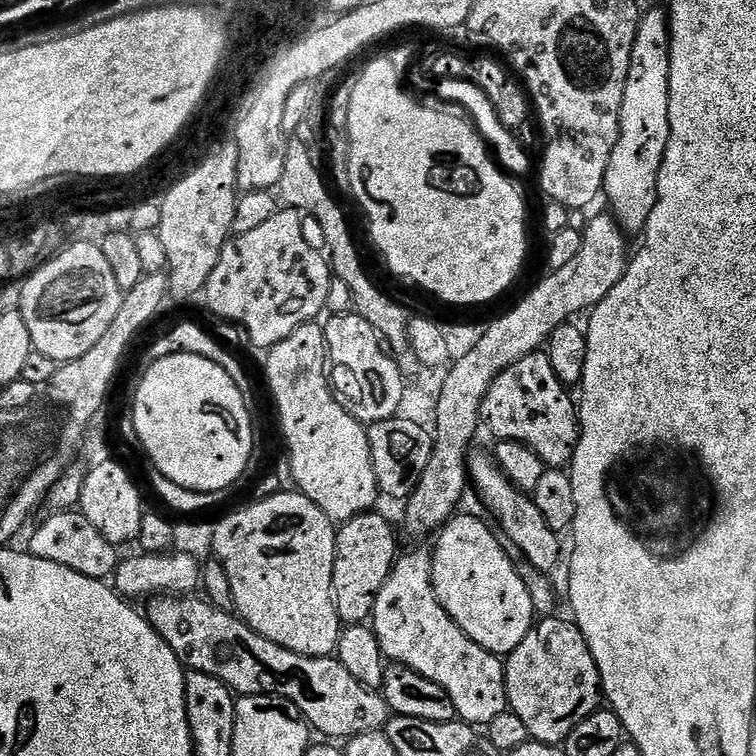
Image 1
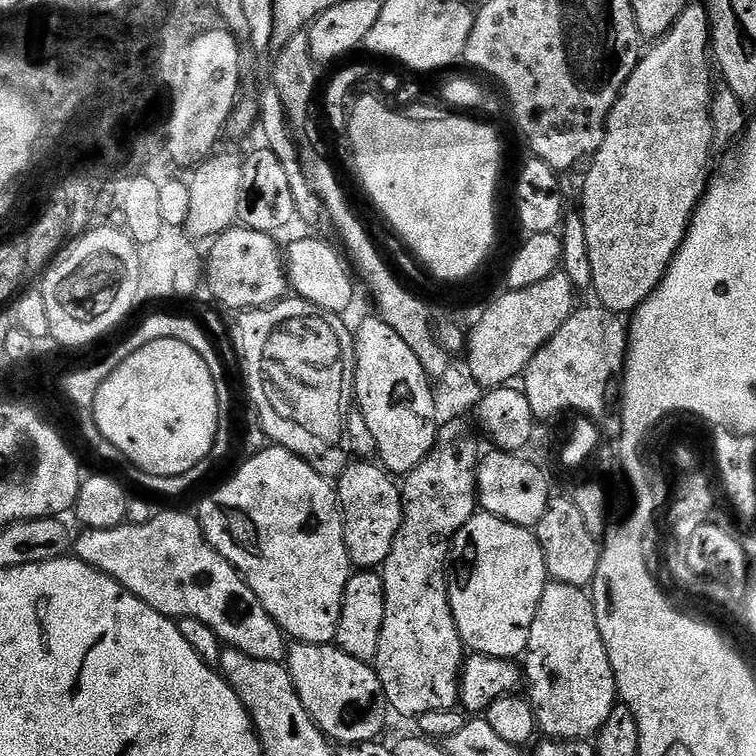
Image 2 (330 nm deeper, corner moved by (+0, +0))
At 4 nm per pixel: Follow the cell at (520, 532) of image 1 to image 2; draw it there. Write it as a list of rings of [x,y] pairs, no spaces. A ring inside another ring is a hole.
[[[550,582],[546,586],[546,590],[542,594],[542,602],[540,610],[537,612],[534,622],[532,623],[532,637],[528,643],[526,653],[526,661],[528,660],[529,668],[526,668],[526,688],[528,684],[527,699],[532,701],[532,709],[536,711],[536,723],[539,731],[545,737],[554,740],[582,740],[585,738],[595,737],[600,727],[606,722],[606,718],[610,718],[610,714],[616,708],[618,703],[618,693],[616,690],[616,675],[612,669],[612,663],[608,657],[608,651],[604,645],[604,639],[600,633],[600,627],[596,621],[596,608],[592,604],[592,597],[583,588],[576,588],[570,584],[557,584]]]

